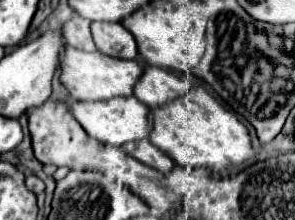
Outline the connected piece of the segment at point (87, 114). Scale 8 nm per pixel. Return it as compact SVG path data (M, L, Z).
M135 96L133 98L111 98L111 100L101 100L101 102L73 102L73 100L69 100L69 108L73 110L73 116L81 122L85 132L103 144L123 146L127 142L149 138L151 112L149 112L149 106L139 102Z

